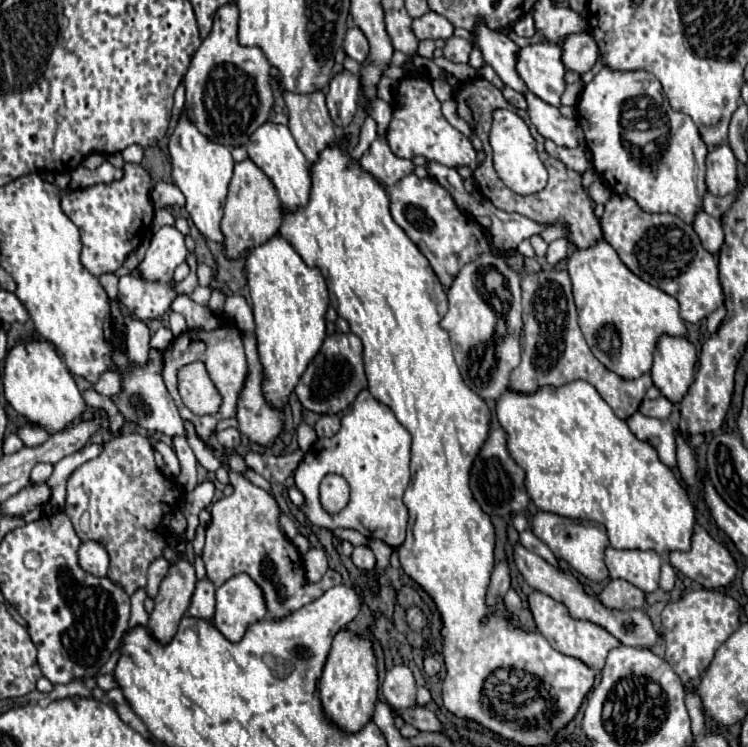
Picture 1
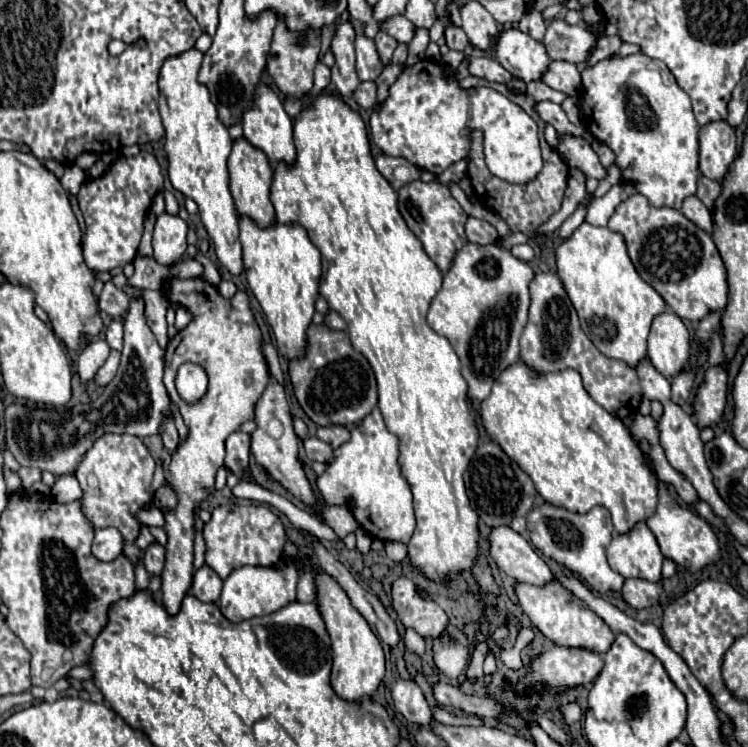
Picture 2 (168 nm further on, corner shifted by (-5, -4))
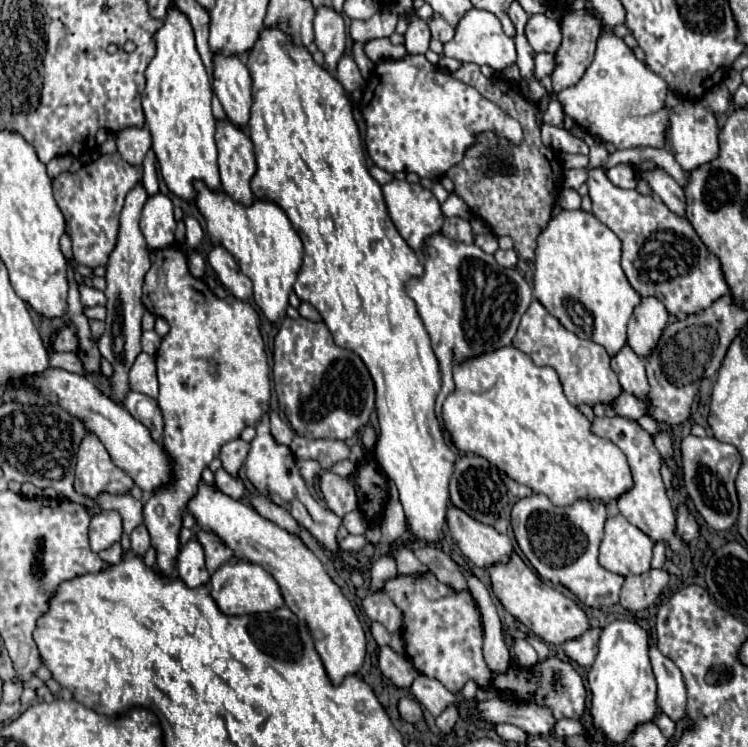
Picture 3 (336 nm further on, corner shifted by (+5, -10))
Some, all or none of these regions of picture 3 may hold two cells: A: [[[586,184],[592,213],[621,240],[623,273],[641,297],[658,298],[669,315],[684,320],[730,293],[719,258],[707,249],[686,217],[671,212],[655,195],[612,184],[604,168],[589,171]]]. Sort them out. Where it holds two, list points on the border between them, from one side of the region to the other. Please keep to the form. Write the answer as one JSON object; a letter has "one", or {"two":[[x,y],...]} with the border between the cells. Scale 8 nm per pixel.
{"A":"one"}

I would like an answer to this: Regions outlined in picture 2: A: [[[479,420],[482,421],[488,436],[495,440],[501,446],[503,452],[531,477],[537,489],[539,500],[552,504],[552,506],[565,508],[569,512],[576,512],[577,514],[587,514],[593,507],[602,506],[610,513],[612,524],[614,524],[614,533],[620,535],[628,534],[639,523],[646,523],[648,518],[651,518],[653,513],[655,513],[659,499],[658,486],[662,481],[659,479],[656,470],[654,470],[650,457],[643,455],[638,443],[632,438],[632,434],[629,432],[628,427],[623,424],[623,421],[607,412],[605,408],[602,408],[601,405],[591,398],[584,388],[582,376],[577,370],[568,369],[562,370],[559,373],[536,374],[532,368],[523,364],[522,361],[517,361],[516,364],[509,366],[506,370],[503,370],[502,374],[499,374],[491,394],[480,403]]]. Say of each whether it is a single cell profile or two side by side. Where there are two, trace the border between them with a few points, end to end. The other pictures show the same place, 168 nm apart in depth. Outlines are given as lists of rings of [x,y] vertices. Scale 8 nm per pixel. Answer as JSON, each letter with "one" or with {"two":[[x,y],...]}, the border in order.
{"A":"one"}

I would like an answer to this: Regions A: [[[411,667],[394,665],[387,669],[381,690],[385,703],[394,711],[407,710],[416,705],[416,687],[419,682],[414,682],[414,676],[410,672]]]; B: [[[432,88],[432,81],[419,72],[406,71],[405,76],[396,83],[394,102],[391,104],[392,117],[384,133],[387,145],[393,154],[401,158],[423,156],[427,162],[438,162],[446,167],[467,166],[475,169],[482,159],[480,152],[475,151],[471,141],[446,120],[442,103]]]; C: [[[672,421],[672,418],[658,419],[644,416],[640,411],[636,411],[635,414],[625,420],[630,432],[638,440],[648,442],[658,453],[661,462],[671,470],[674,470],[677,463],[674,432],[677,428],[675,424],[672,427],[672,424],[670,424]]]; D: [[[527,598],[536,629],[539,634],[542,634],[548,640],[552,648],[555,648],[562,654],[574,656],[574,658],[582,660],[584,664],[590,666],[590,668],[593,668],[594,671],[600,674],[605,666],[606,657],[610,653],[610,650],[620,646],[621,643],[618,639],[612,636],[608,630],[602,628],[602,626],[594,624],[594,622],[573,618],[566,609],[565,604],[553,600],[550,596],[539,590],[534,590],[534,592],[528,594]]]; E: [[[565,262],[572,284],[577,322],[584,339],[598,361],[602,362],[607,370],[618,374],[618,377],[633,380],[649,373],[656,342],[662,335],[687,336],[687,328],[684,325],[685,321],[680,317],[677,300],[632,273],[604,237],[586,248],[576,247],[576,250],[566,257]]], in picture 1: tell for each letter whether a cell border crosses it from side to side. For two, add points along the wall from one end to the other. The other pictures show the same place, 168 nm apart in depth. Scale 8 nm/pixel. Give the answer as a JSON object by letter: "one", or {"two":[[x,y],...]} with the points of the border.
{"A":"one","B":"one","C":"one","D":"one","E":"one"}

